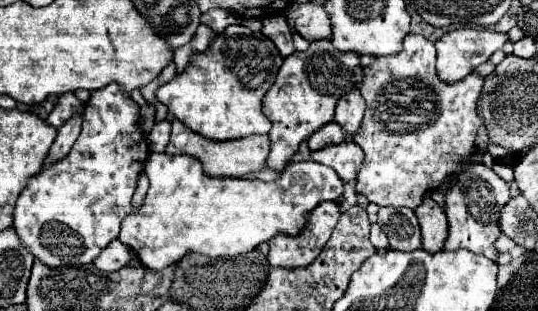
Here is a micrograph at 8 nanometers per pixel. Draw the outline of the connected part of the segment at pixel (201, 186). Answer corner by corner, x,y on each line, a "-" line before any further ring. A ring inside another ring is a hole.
152,152
144,162
144,172
150,178
148,194
140,210
130,212
120,228
118,240
132,248
140,262
152,270
164,270
180,262
186,254
204,254
210,258
238,256
272,240
276,234
296,236
308,224
308,214
324,200
338,200
342,196
342,180
334,170
318,162
290,162
278,180
240,180
240,178
210,178
202,172
200,162
192,156
170,156

